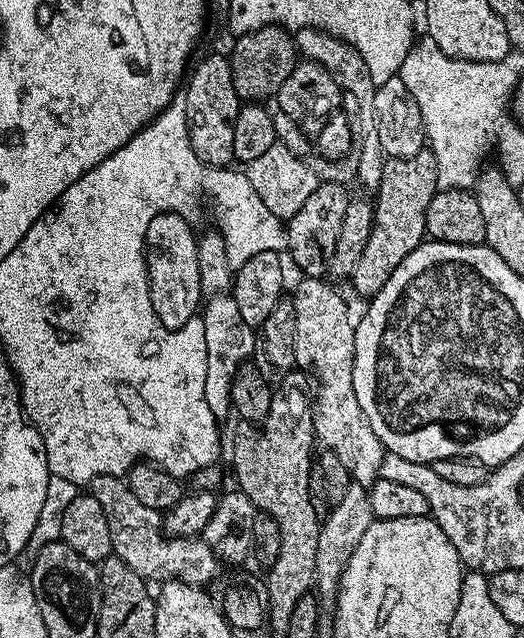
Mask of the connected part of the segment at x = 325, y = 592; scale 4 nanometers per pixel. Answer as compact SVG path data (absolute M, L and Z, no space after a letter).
M350 482L343 501L332 504L328 509L329 516L327 514L324 516L319 533L319 546L315 553L315 573L317 574L315 591L320 596L320 606L325 609L334 606L343 577L343 569L347 569L347 561L351 561L351 553L355 553L355 549L359 547L359 541L363 541L363 533L367 533L367 529L374 520L368 490L354 482Z

